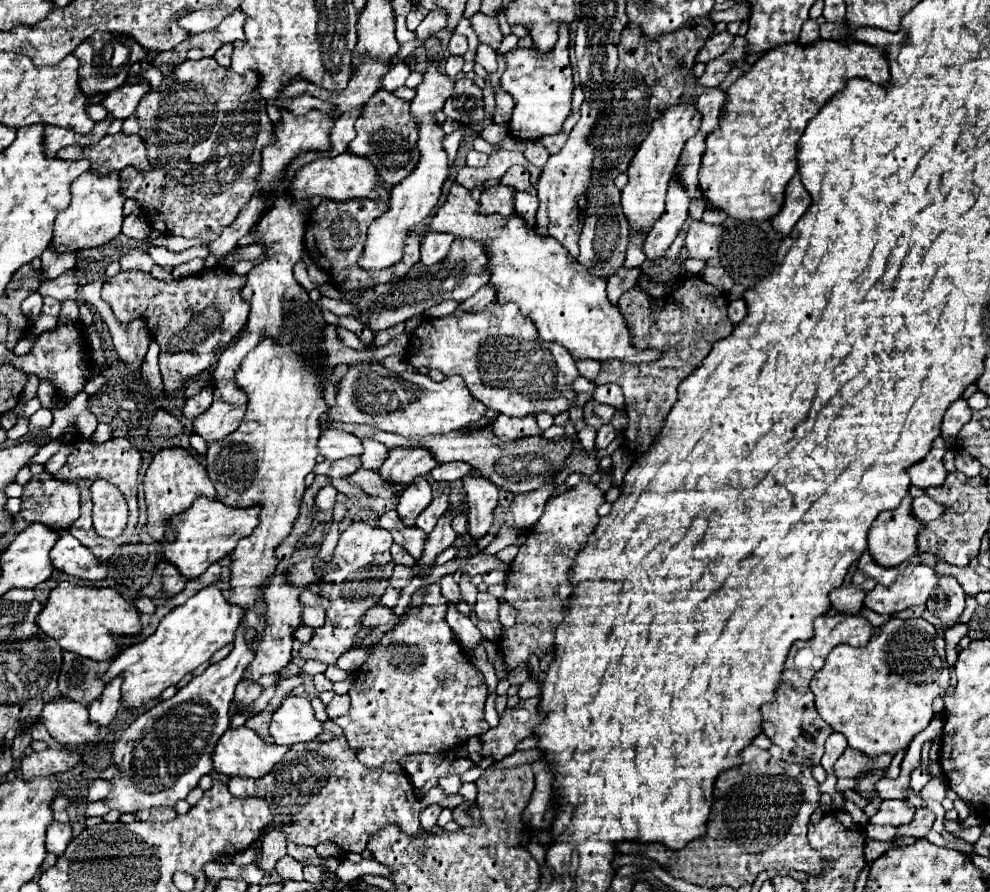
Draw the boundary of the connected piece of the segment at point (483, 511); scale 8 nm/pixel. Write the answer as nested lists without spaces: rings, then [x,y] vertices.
[[[474,472],[464,476],[462,484],[464,484],[466,500],[470,506],[470,514],[468,514],[470,536],[476,540],[484,536],[492,524],[492,510],[498,504],[498,488],[496,484],[492,484],[490,478]]]

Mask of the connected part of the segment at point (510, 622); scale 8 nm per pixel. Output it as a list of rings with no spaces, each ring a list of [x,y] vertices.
[[[508,602],[500,604],[500,624],[502,626],[514,626],[516,616],[518,616],[518,610],[512,604],[508,604]]]

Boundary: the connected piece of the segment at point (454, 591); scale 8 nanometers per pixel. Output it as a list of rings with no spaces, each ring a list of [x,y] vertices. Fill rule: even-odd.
[[[446,574],[438,580],[438,584],[442,586],[442,594],[446,596],[448,602],[456,602],[460,600],[460,588],[458,588],[458,582],[454,580],[454,574]]]

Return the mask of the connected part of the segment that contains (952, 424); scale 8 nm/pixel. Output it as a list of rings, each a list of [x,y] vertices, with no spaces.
[[[964,398],[956,400],[944,414],[944,420],[942,420],[942,436],[946,442],[954,442],[954,438],[958,436],[960,428],[970,420],[972,416],[972,410],[968,406],[968,402]]]

